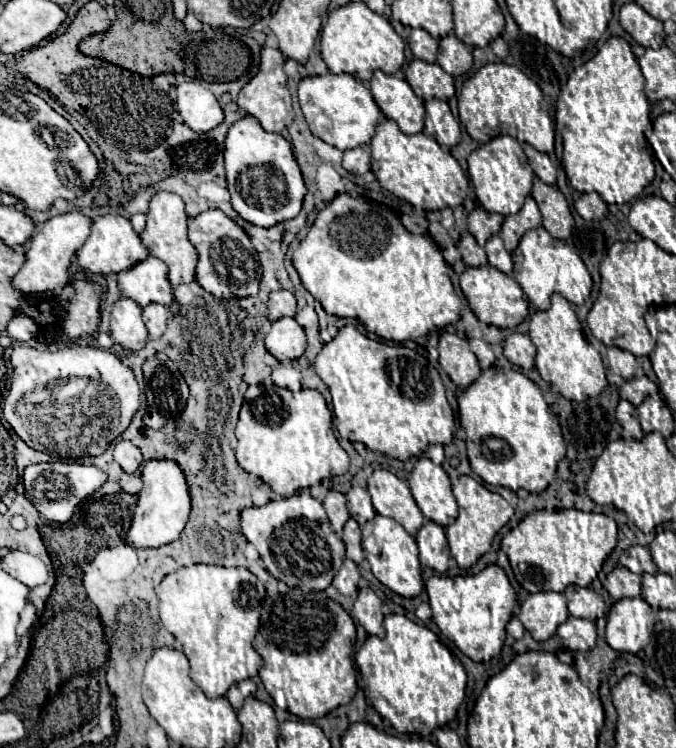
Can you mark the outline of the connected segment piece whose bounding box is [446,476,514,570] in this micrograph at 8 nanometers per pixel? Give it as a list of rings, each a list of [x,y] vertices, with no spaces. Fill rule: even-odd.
[[[460,476],[458,478],[458,482],[454,484],[454,496],[456,496],[460,514],[458,514],[456,522],[446,528],[446,538],[450,544],[452,558],[458,562],[458,566],[462,570],[466,570],[466,568],[474,566],[476,560],[490,550],[492,538],[496,536],[496,532],[502,526],[508,524],[514,510],[510,508],[510,504],[500,494],[490,492],[484,484],[480,484],[472,476]]]

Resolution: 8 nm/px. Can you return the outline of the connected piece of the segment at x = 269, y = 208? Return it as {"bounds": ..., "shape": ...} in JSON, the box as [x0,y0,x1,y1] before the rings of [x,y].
{"bounds":[224,114,306,228],"shape":[[[246,114],[234,122],[226,134],[224,162],[232,206],[244,220],[270,228],[298,216],[306,196],[306,186],[292,146],[282,134],[266,132],[254,116]]]}

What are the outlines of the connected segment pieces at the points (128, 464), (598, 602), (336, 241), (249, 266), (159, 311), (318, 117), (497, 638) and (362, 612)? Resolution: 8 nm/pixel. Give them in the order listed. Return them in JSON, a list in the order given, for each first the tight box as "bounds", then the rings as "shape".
[{"bounds":[114,440,144,472],"shape":[[[120,440],[114,448],[114,460],[126,470],[126,472],[136,472],[144,458],[142,458],[142,452],[138,446],[134,446],[130,440]]]},{"bounds":[564,586,606,622],"shape":[[[570,586],[564,590],[564,596],[568,600],[568,612],[574,618],[586,618],[594,622],[598,616],[604,616],[606,612],[604,600],[592,588]]]},{"bounds":[292,194,462,340],"shape":[[[338,194],[324,210],[318,212],[310,232],[296,248],[292,262],[304,288],[322,304],[328,314],[356,318],[368,332],[384,340],[418,340],[422,336],[436,334],[460,318],[462,304],[454,292],[450,276],[446,274],[448,266],[440,254],[440,248],[426,236],[408,232],[390,212],[382,212],[382,220],[372,216],[370,206],[360,204],[350,194]]]},{"bounds":[188,210,262,298],"shape":[[[206,210],[190,218],[188,236],[200,256],[196,266],[196,280],[206,292],[218,298],[244,298],[258,294],[262,266],[258,264],[256,250],[252,248],[250,236],[222,210]]]},{"bounds":[142,304,166,340],"shape":[[[148,304],[142,308],[142,316],[144,316],[144,324],[148,328],[148,338],[150,340],[156,340],[164,334],[166,330],[166,308],[162,304]]]},{"bounds":[298,74,382,150],"shape":[[[326,74],[306,78],[300,82],[298,98],[312,134],[322,138],[326,144],[336,146],[338,150],[368,146],[376,132],[378,120],[382,118],[382,112],[376,106],[370,90],[350,74]]]},{"bounds":[424,566,516,662],"shape":[[[488,566],[474,576],[432,576],[424,584],[430,596],[432,618],[440,632],[474,662],[488,662],[500,654],[506,624],[516,606],[516,592],[500,566]]]},{"bounds":[352,588,386,638],"shape":[[[362,588],[356,602],[354,602],[354,608],[352,608],[352,614],[354,618],[360,622],[360,626],[370,634],[370,636],[378,636],[378,638],[384,638],[386,632],[384,632],[384,626],[382,626],[382,620],[384,620],[384,614],[382,614],[382,602],[380,598],[370,590],[370,588]]]}]

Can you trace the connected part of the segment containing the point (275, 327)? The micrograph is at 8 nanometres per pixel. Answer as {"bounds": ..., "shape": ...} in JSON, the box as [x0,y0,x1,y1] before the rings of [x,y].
{"bounds":[266,318,306,362],"shape":[[[280,318],[272,322],[272,330],[266,336],[266,350],[280,362],[296,360],[304,354],[306,334],[294,318]]]}

